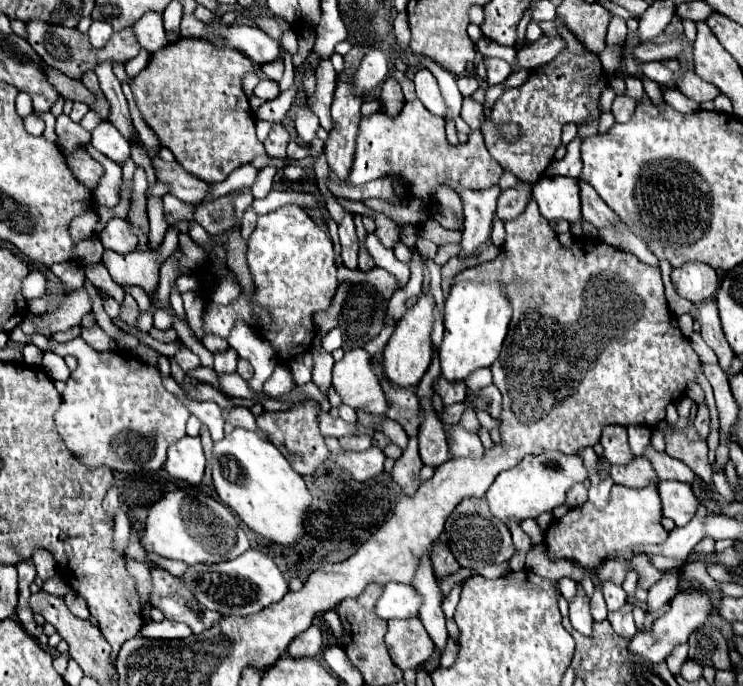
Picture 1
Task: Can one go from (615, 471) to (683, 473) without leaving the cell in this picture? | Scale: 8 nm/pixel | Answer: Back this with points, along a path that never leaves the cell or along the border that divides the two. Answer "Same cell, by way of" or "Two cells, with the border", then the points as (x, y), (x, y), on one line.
Two cells, with the border (644, 455), (646, 458), (648, 458), (648, 460), (650, 460), (652, 466), (656, 469), (659, 481)

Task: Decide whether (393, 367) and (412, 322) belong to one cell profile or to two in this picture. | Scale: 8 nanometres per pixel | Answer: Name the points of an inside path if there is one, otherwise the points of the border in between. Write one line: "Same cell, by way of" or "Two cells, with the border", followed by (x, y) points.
Same cell, by way of (393, 364)

